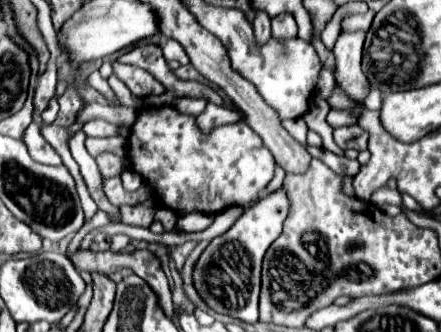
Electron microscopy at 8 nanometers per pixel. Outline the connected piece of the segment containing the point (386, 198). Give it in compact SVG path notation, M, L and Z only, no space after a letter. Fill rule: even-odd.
M385 186L385 188L377 190L377 194L371 196L371 202L373 202L375 206L383 206L383 204L397 204L397 206L399 206L399 202L403 202L403 200L401 200L399 190L391 190L391 188Z

